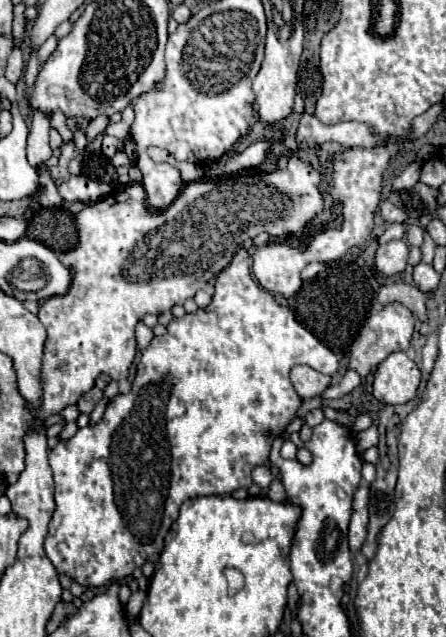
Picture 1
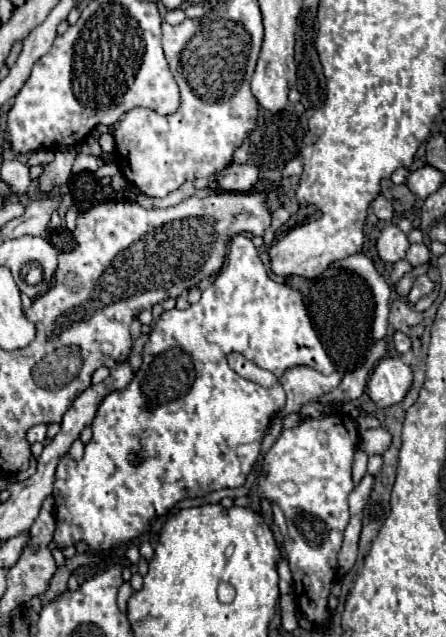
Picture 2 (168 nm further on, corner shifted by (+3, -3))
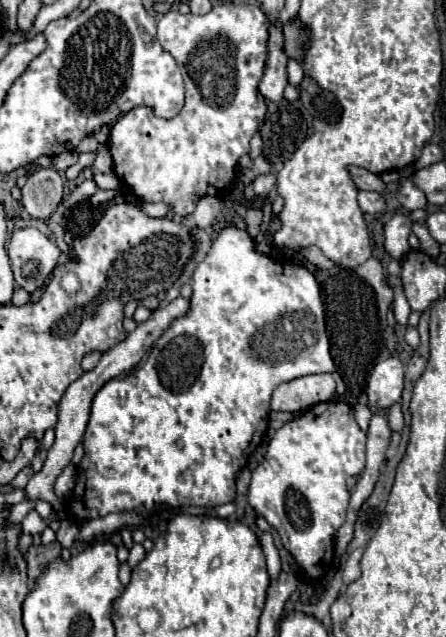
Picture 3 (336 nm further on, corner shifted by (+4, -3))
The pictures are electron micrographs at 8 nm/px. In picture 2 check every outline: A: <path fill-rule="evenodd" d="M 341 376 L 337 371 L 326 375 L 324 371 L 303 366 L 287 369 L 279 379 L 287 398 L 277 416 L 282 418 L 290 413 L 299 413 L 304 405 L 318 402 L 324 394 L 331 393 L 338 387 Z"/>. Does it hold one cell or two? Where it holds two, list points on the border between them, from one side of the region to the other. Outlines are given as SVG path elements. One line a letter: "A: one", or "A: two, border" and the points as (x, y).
A: one

